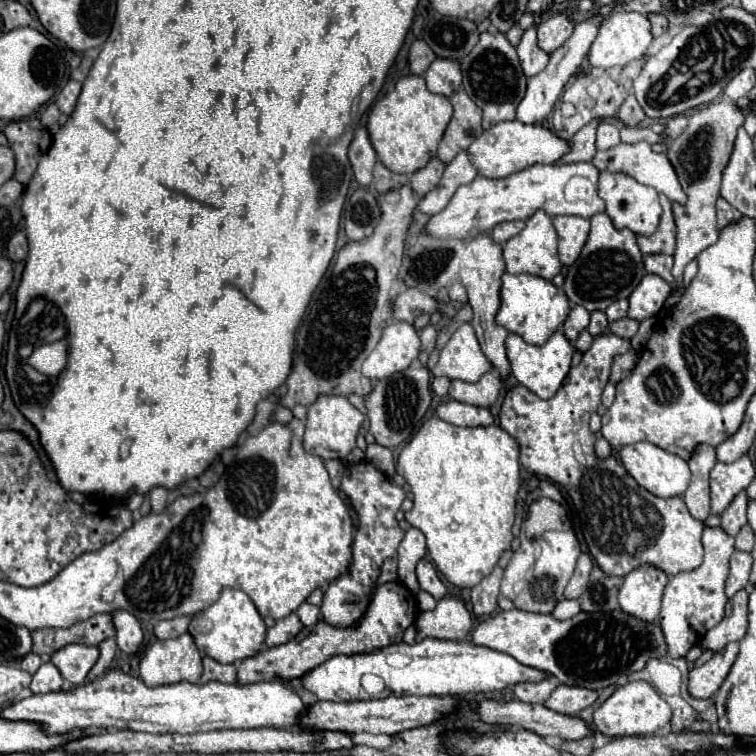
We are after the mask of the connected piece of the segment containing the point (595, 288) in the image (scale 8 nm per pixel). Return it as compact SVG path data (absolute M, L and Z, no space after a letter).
M596 214L590 218L590 222L592 228L588 242L580 258L566 272L564 292L572 304L580 304L588 312L594 312L606 310L618 298L628 298L646 270L632 230L616 230L612 218L608 218L606 214Z

